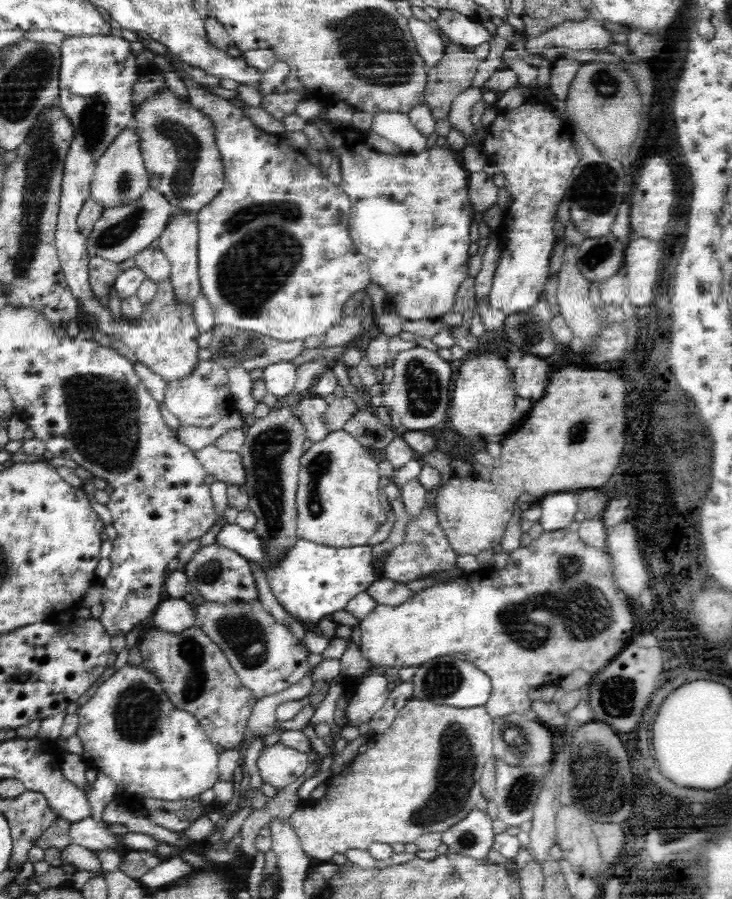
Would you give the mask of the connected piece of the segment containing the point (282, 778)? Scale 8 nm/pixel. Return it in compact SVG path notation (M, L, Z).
M281 741L265 746L255 760L263 782L278 789L286 788L288 784L298 780L305 773L308 764L306 755L294 752Z

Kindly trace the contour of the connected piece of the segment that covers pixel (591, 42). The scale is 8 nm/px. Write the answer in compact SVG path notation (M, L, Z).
M596 19L566 20L556 26L550 26L542 34L524 38L524 54L529 54L532 59L535 54L541 56L543 50L558 46L572 50L605 49L613 43L610 33Z

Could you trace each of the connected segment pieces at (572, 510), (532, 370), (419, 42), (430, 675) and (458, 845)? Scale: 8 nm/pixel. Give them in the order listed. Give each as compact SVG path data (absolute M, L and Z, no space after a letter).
M572 491L547 494L537 503L541 510L538 521L546 532L568 527L579 510L576 494Z
M524 355L513 370L515 391L520 398L528 398L532 404L539 401L548 386L548 366L545 359Z
M411 16L406 18L417 51L423 58L427 67L436 66L436 62L442 58L445 48L445 37L436 28L427 22Z
M455 655L432 658L417 668L412 678L413 699L422 699L456 708L470 708L484 706L491 694L490 678L471 662L466 659L457 659Z
M474 808L464 820L440 833L440 842L446 844L448 852L451 854L464 855L464 857L472 857L481 861L487 859L488 854L493 849L494 837L490 817L487 813L482 813Z

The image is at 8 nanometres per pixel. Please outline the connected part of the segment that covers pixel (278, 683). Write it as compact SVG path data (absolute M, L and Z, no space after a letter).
M241 598L226 602L206 600L196 606L196 617L195 626L223 650L242 685L252 691L256 699L286 690L311 670L304 643L294 636L290 627L276 620L258 598L251 602Z

